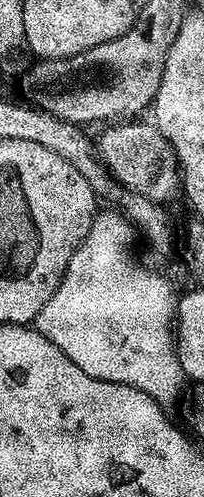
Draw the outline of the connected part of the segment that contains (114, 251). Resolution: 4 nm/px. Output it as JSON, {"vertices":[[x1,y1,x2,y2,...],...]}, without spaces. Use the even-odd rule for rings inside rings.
{"vertices":[[106,209,103,215,95,214,84,241,68,261,56,293,48,297,48,305,40,309,33,326,60,353,76,361,88,377,140,389,140,393,148,393,160,406,170,409,181,397,182,386,188,383,176,346,176,294,160,272,145,267,134,256,134,239,135,228,125,215,114,209]]}

